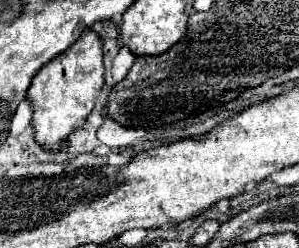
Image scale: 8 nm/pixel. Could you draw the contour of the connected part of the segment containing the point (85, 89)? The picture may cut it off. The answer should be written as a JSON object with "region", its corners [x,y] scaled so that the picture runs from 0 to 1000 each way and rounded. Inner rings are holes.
{"region":[[[314,121],[274,129],[261,169],[147,258],[107,315],[87,395],[107,411],[107,516],[120,573],[167,613],[207,605],[227,548],[261,524],[314,435],[314,403],[348,339],[341,169]]]}

